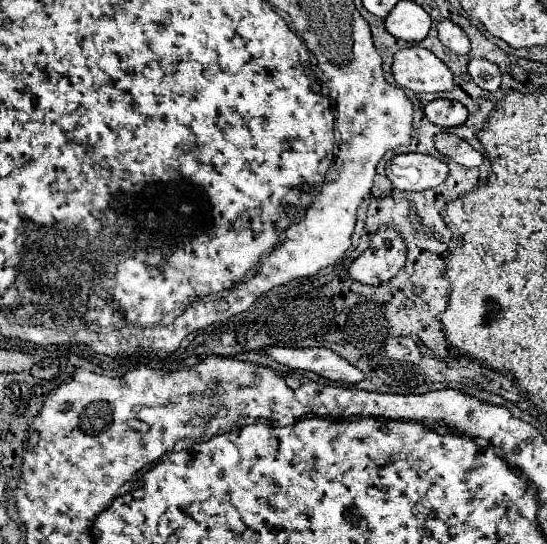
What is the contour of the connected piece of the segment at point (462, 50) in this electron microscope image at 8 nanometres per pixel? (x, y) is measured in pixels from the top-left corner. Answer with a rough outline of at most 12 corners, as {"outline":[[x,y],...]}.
{"outline":[[449,19],[437,23],[441,43],[453,53],[469,53],[469,39]]}

